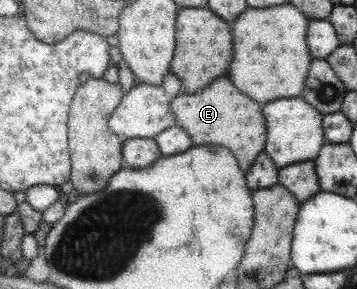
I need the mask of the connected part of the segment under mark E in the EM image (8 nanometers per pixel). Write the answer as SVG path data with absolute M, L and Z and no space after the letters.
M215 78L211 86L195 94L183 94L170 103L170 110L177 119L176 125L182 127L193 140L193 145L219 145L228 148L238 159L245 172L253 164L255 157L263 150L265 142L265 122L262 106L243 96L229 80Z

